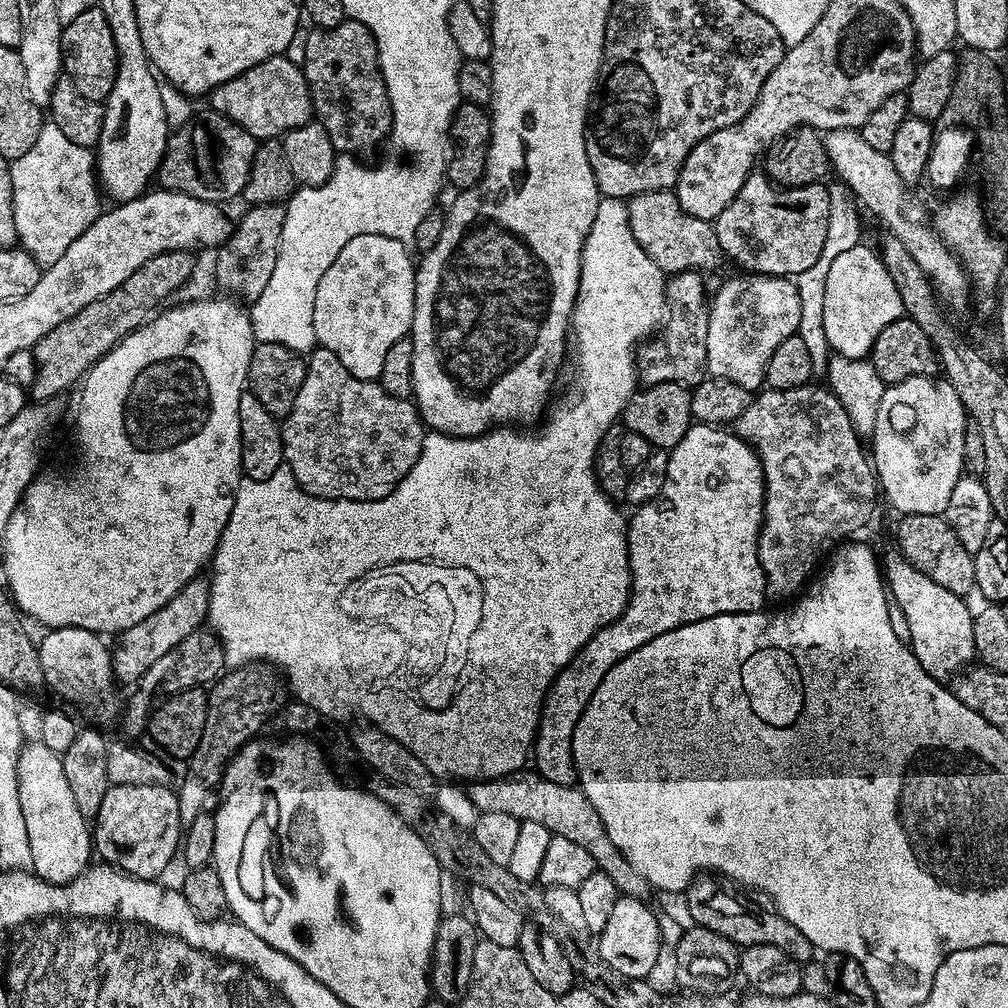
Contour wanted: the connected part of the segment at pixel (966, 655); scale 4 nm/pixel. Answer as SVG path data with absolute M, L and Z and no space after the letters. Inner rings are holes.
M892 550L888 557L883 557L882 579L890 593L891 603L902 606L906 622L910 622L907 643L918 658L922 670L941 682L951 681L957 674L963 673L976 656L972 621L974 612L964 605L965 597L956 596L946 590L946 586L938 586L938 582L926 578L926 574L919 572L896 550Z

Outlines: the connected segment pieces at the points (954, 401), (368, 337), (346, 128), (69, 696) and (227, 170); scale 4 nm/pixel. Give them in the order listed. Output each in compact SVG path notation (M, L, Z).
M915 376L885 387L878 418L870 437L870 460L882 496L900 514L943 514L950 502L950 494L964 472L964 426L966 413L954 386L943 378Z
M358 234L358 238L350 238L350 242L342 246L342 254L334 258L330 270L326 270L318 282L318 294L314 294L314 334L317 345L330 350L330 354L334 354L334 358L338 358L338 362L342 362L342 366L354 374L354 378L376 380L380 377L382 361L386 359L390 346L405 339L412 331L416 264L408 248L405 241L386 238L382 234Z
M345 18L332 29L313 27L306 41L306 56L302 67L315 119L324 127L326 134L330 134L330 142L336 147L337 153L361 154L360 152L368 152L371 148L379 149L387 141L388 131L392 129L392 107L380 73L376 40L372 32L362 26L362 22Z
M53 628L43 633L45 636L38 640L40 650L42 674L44 683L48 688L52 687L64 700L77 704L92 720L108 720L112 715L117 715L116 688L117 681L112 674L112 653L109 645L103 644L101 637L90 630L81 628Z
M200 112L169 135L158 173L159 187L213 202L237 198L247 184L257 145L255 136L223 112Z

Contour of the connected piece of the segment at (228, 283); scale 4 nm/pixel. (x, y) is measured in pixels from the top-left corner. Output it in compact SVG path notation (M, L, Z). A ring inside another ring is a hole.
M283 203L251 205L247 209L249 212L240 221L238 219L235 221L228 240L214 252L216 284L224 291L221 293L240 302L251 302L260 297L262 290L266 290L270 274L274 274L274 262L280 249L284 209Z

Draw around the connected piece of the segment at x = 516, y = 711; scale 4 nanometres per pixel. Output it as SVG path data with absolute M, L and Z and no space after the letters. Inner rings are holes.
M603 197L598 202L590 234L584 239L584 254L580 259L580 293L570 325L574 344L576 340L576 385L569 390L565 400L557 399L551 405L546 419L539 425L541 428L537 436L519 436L516 433L519 431L512 426L493 428L483 436L447 436L441 432L425 431L418 462L410 466L410 474L398 482L396 489L381 500L323 500L304 492L287 466L274 470L270 478L241 479L234 498L234 510L230 510L228 527L210 561L212 597L207 623L224 648L225 665L229 669L242 668L246 662L267 662L275 666L286 677L287 687L299 703L309 704L324 718L344 716L347 712L365 716L371 727L380 728L390 738L402 742L402 746L406 746L406 750L410 750L410 754L419 758L433 774L445 772L456 780L473 782L523 769L529 763L530 753L538 739L540 712L548 692L542 692L542 688L536 686L536 690L526 690L526 694L522 694L520 688L516 688L516 684L520 684L520 660L516 660L516 648L512 648L512 636L504 632L504 624L528 624L528 616L536 616L536 608L552 604L552 600L556 600L556 592L560 592L560 632L556 640L552 640L552 648L544 648L544 680L555 684L556 674L580 653L582 646L586 646L598 630L612 624L626 610L628 597L632 595L628 520L600 489L596 480L596 451L604 435L623 417L629 398L637 391L636 349L666 319L665 283L665 273L634 238L627 203L618 198Z

